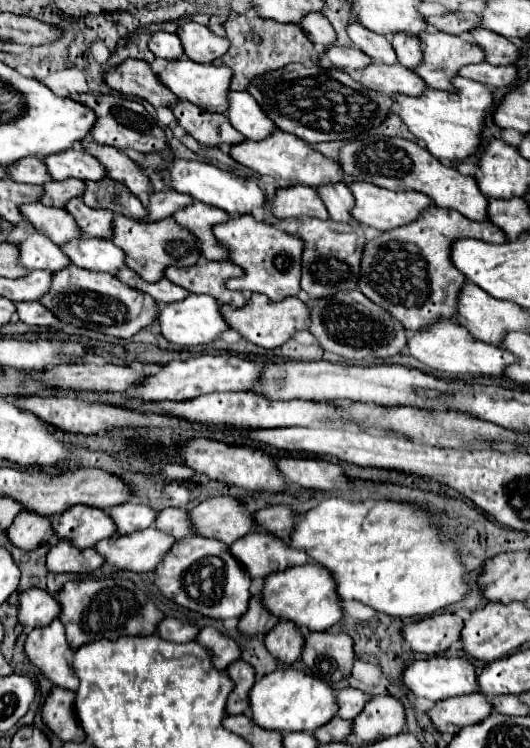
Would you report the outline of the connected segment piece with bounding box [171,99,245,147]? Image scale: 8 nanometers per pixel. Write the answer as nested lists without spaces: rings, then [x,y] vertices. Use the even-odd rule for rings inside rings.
[[[177,101],[171,105],[171,111],[177,123],[195,137],[201,145],[235,145],[241,143],[245,137],[231,127],[231,123],[221,113],[211,113],[191,105],[189,101]]]

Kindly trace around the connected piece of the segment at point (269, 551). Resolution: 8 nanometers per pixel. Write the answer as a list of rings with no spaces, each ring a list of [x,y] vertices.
[[[255,531],[231,545],[231,553],[251,573],[251,577],[267,577],[273,571],[283,571],[309,561],[307,551],[293,549],[291,543],[273,537],[267,531]]]

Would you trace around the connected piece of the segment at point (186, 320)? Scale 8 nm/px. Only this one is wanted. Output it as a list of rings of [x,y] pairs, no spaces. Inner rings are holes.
[[[189,295],[183,301],[159,305],[157,323],[159,323],[159,333],[169,343],[187,345],[187,347],[189,345],[205,345],[205,343],[217,339],[227,329],[227,323],[223,321],[223,317],[219,313],[217,301],[213,297],[207,297],[207,295]]]

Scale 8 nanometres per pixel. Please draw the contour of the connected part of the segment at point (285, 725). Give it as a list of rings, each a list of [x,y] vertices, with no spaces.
[[[277,669],[257,681],[249,693],[251,699],[251,719],[263,729],[279,731],[315,731],[329,723],[337,711],[339,703],[335,691],[319,677],[307,675],[297,669]]]

